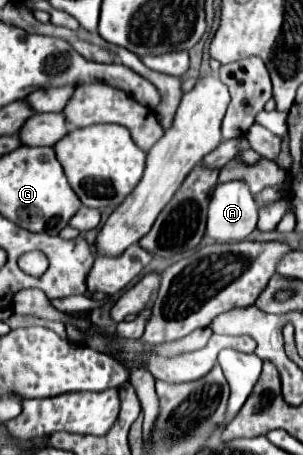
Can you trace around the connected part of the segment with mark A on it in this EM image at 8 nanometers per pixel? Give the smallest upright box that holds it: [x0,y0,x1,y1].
[206,181,258,243]

